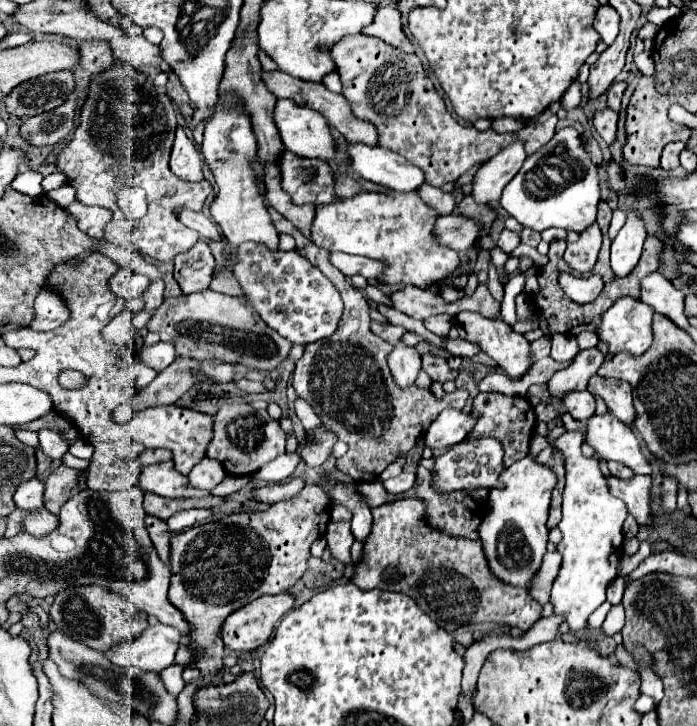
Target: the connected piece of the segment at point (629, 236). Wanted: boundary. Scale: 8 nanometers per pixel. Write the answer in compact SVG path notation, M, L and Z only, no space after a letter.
M629 214L625 226L611 244L611 268L617 276L627 276L639 262L645 242L645 228L637 214Z

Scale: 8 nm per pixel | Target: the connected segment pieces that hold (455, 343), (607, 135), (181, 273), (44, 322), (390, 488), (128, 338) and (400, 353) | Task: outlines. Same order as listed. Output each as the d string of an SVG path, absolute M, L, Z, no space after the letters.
M457 338L457 340L447 340L445 350L447 350L449 354L453 354L453 356L469 356L469 358L473 358L473 356L477 356L477 354L481 352L481 348L478 345L469 344L467 340L461 338Z
M605 108L605 110L597 112L595 118L593 118L595 130L597 130L599 136L601 136L605 142L609 142L609 144L615 142L615 136L617 136L617 120L619 120L619 116L617 116L617 112L613 112L611 108Z
M197 242L189 252L175 258L175 280L185 294L209 288L215 260L205 242Z
M41 288L35 300L35 316L29 328L37 332L49 332L53 328L59 328L67 318L69 318L69 310L65 302L55 292Z
M405 470L405 472L401 472L399 476L385 480L383 484L385 484L385 490L387 490L387 492L391 492L391 494L401 494L401 492L409 490L409 488L413 486L413 482L415 482L415 474Z
M123 310L121 314L117 315L105 328L103 328L103 337L108 342L113 342L119 346L134 346L138 353L143 340L138 337L138 331L134 330L132 320L128 310Z
M399 342L389 354L389 368L395 382L401 384L399 388L409 388L421 370L421 354L415 348Z

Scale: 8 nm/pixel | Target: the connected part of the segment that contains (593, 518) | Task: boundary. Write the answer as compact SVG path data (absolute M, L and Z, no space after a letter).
M565 430L555 438L555 448L565 460L565 490L563 490L563 518L559 530L563 534L557 552L563 556L559 574L553 582L551 604L553 614L565 618L571 632L587 628L593 610L605 602L607 586L617 578L617 564L623 544L623 520L627 516L625 504L611 496L607 482L599 470L599 462L581 454L583 434L579 430Z

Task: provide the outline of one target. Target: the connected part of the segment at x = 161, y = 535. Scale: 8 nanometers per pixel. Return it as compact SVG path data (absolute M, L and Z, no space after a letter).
M145 516L145 526L149 530L149 536L151 536L151 542L159 554L159 558L167 564L169 562L169 528L165 524L165 520L157 520L155 516Z

